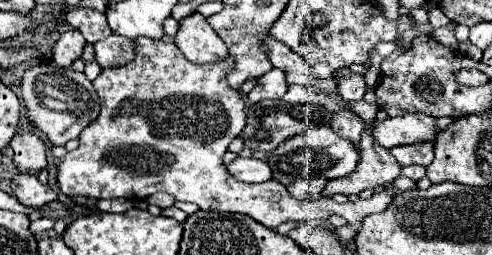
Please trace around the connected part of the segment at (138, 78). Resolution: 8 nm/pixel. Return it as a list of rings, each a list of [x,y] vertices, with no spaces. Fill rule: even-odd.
[[[147,37],[135,41],[137,57],[131,65],[105,69],[93,81],[101,97],[101,113],[99,117],[87,125],[79,135],[79,147],[73,153],[67,153],[57,163],[57,183],[59,189],[69,197],[93,197],[93,199],[147,199],[159,191],[169,193],[175,201],[195,203],[203,211],[219,211],[219,213],[243,213],[257,223],[275,229],[285,221],[305,223],[305,221],[323,221],[331,215],[345,217],[351,225],[361,225],[361,221],[369,215],[385,211],[397,191],[383,189],[381,193],[373,193],[371,199],[357,203],[337,203],[329,197],[317,201],[299,201],[287,193],[287,189],[279,181],[265,183],[241,183],[233,179],[223,167],[223,153],[229,143],[243,131],[243,97],[239,91],[227,85],[227,69],[231,69],[231,57],[221,61],[219,65],[195,65],[183,57],[175,43],[163,41],[147,41]]]

